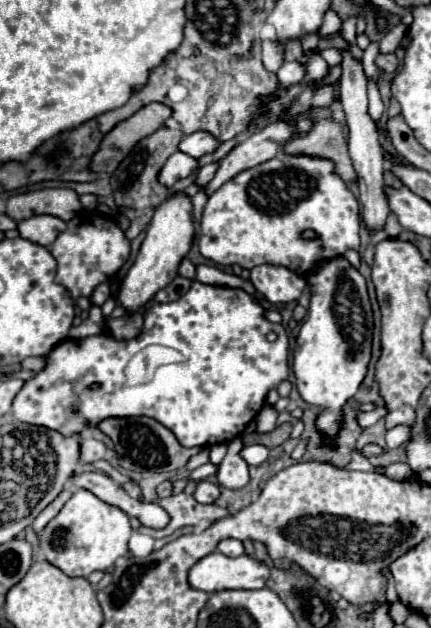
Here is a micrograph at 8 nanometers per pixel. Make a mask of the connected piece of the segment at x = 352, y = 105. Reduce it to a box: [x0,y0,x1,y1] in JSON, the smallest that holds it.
[341,50,389,230]

